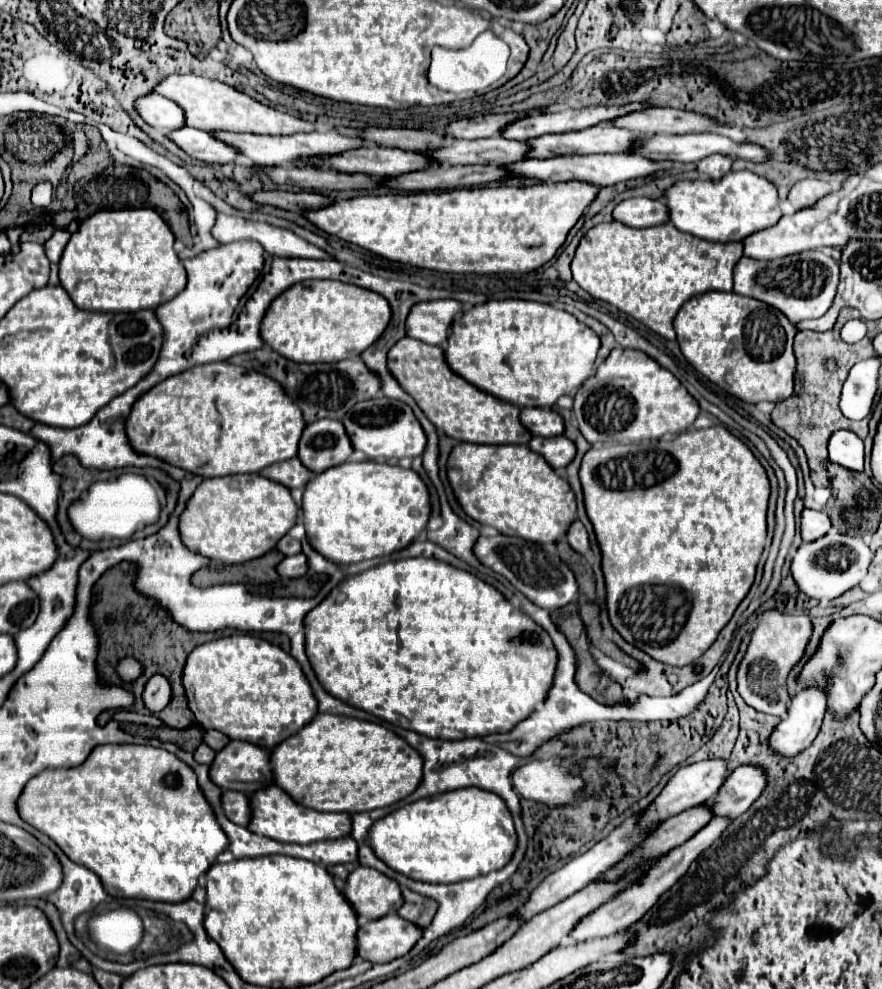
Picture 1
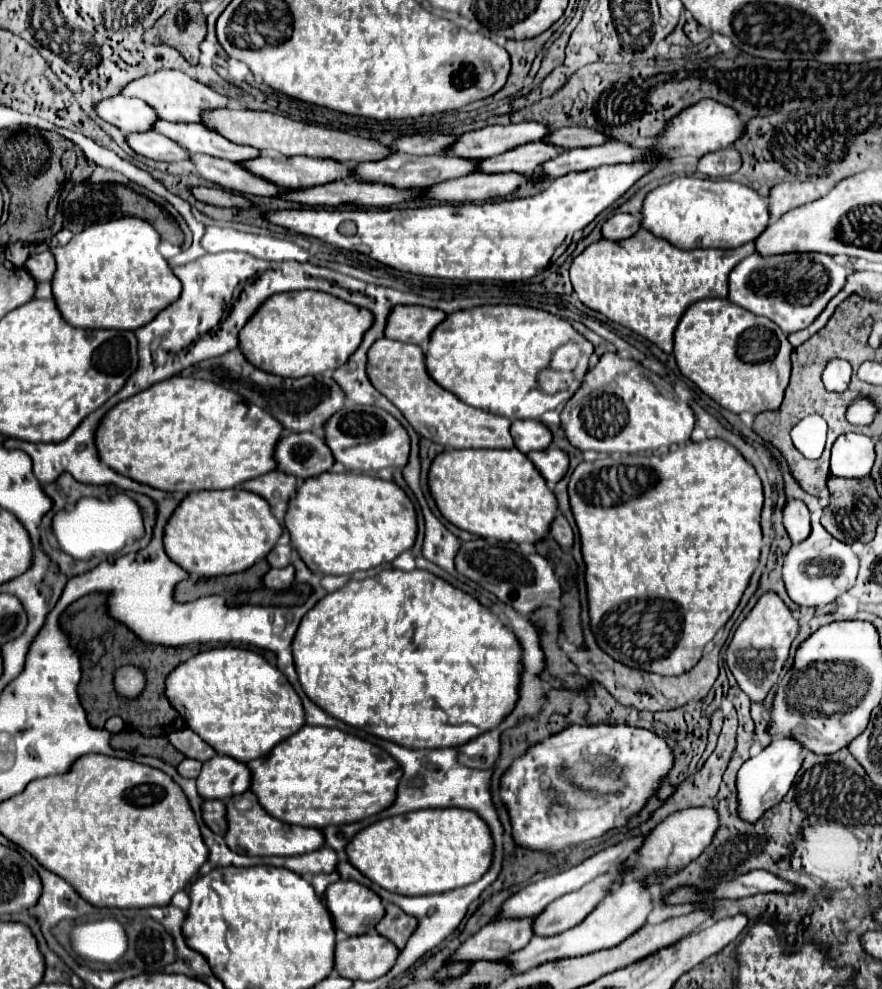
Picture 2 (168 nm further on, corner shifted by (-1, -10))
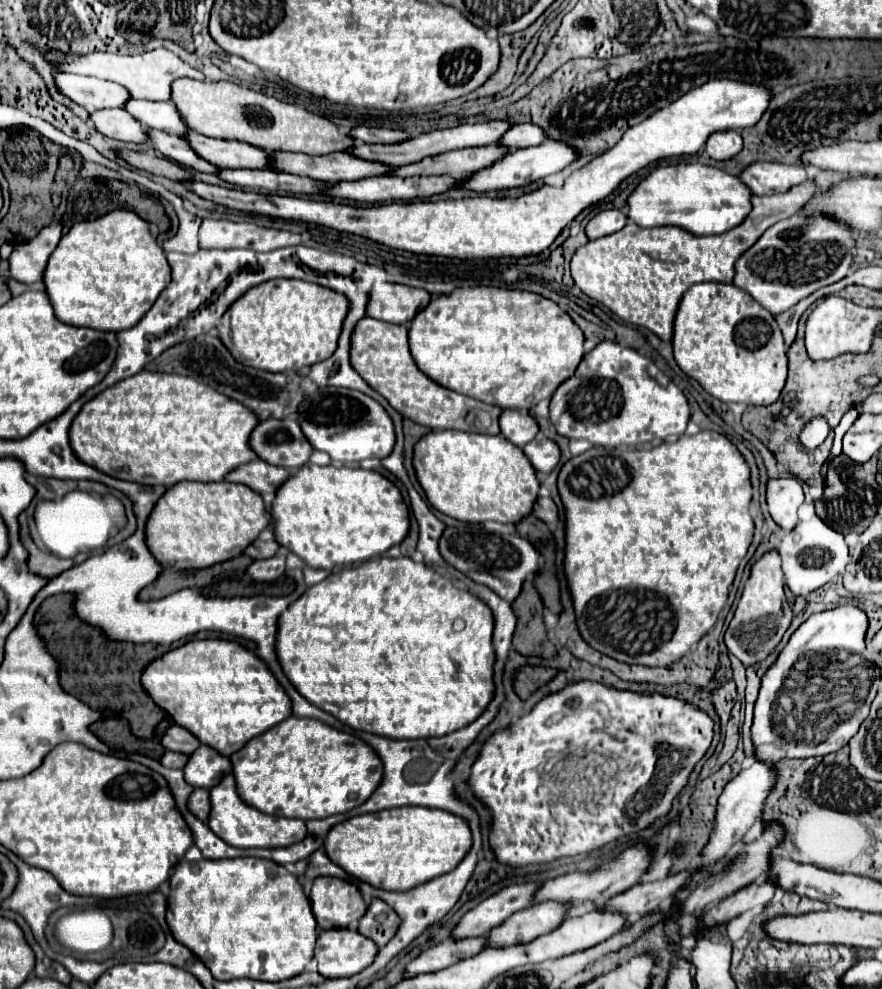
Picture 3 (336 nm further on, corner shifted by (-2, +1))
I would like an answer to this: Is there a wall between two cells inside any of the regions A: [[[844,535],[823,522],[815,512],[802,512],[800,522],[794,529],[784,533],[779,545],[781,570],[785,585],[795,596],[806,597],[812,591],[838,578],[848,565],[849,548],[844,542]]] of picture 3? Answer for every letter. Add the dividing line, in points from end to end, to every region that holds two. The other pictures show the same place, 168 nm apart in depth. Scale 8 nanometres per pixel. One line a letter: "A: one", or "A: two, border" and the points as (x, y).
A: one

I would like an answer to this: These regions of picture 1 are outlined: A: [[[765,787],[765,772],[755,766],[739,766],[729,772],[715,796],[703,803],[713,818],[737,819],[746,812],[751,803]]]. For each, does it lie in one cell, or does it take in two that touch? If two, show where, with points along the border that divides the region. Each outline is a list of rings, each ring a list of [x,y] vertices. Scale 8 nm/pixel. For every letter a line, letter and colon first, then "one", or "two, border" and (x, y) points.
A: one

